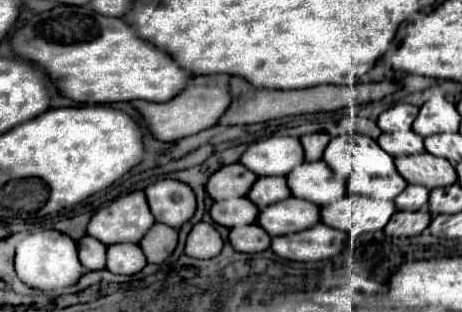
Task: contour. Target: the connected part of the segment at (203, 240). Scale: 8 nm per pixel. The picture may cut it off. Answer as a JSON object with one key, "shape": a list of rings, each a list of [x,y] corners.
{"shape":[[[199,222],[187,236],[185,254],[191,258],[215,258],[223,250],[223,238],[213,224]]]}

